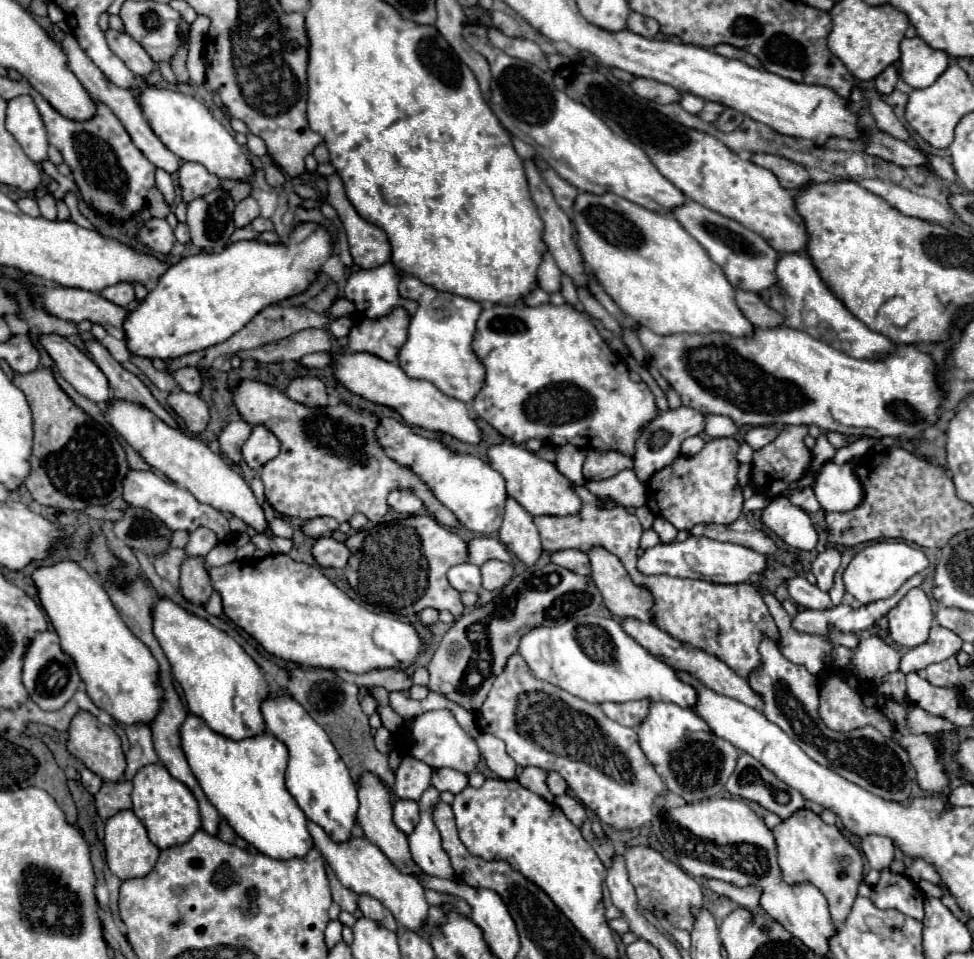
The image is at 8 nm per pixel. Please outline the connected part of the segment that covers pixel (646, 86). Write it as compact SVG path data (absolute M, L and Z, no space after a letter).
M634 78L634 82L630 86L640 98L646 98L646 100L652 100L658 104L680 102L680 98L682 98L682 94L676 88L656 82L656 80L648 80L648 78Z

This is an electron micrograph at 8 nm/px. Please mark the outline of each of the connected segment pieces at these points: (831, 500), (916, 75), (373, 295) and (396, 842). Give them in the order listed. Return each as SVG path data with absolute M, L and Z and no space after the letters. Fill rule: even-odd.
M826 462L820 468L812 490L820 506L828 512L848 512L860 502L860 482L852 478L852 464Z
M904 38L900 44L900 76L912 88L926 88L948 68L950 56L930 48L922 38Z
M392 262L370 270L356 270L344 286L344 298L354 302L356 312L368 320L380 320L398 306L412 316L416 312L416 302L400 298L396 274L398 270Z
M364 774L364 782L360 782L358 786L358 798L360 798L360 810L358 810L358 824L364 832L364 836L376 844L402 872L406 874L414 874L420 868L410 860L410 850L408 850L408 838L406 834L402 834L394 822L392 822L392 806L390 806L390 798L388 798L388 790L384 790L384 786L380 786L378 778L372 778L372 774Z

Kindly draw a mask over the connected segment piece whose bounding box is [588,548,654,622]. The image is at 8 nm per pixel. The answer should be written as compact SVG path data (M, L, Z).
M592 548L588 552L588 558L592 562L592 580L596 584L596 588L600 590L602 598L604 598L604 604L606 608L618 616L618 618L636 618L640 622L652 622L654 620L654 614L652 614L652 608L654 608L654 596L650 590L646 590L644 586L636 586L632 582L632 578L628 576L624 564L614 556L610 554L608 550L604 548Z

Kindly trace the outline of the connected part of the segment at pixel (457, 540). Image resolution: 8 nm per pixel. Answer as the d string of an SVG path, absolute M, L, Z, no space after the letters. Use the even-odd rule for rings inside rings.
M410 516L392 524L370 526L350 536L346 546L352 550L352 558L346 564L346 578L352 590L374 608L384 610L386 606L392 614L416 614L420 608L464 608L460 602L460 592L448 584L446 572L450 566L468 560L466 542L452 530L440 526L432 516Z

